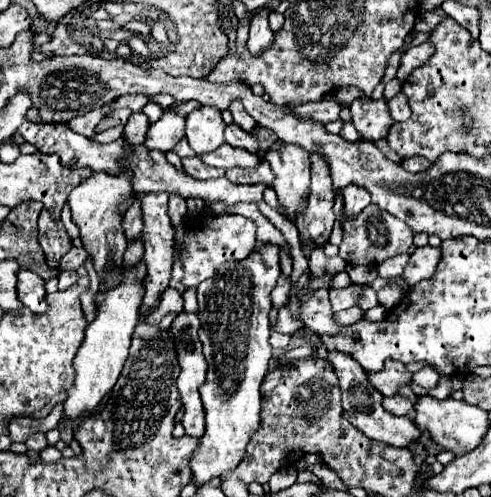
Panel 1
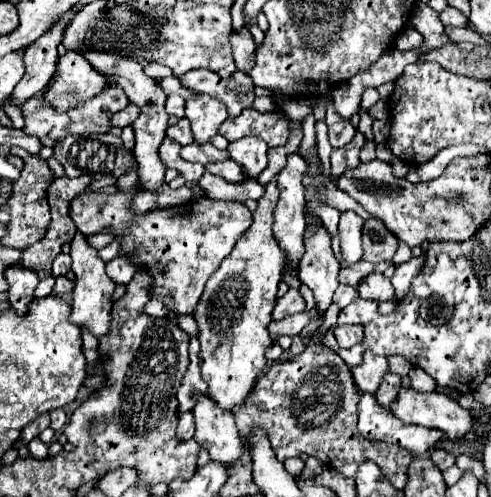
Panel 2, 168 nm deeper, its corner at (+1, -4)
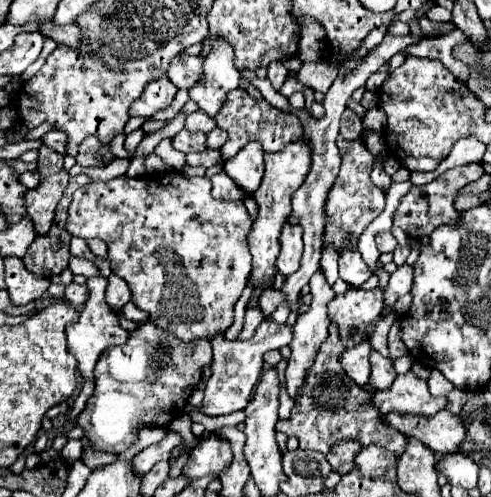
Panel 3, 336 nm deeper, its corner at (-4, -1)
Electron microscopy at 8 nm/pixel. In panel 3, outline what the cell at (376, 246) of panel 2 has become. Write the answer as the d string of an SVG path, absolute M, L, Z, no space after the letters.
M383 231L383 233L377 233L377 249L379 253L393 253L393 249L397 247L397 239L389 233L389 231Z

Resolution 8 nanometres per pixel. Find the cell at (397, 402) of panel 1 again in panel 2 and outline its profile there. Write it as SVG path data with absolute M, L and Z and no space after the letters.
M388 372L388 378L384 378L384 382L380 384L380 390L376 392L376 400L380 402L380 406L384 406L384 408L390 410L390 406L392 406L392 404L396 402L396 398L398 398L400 388L402 388L400 376Z

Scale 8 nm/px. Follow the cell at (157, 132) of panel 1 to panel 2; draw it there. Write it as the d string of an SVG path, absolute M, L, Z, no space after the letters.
M180 118L178 124L168 126L166 136L168 136L170 140L174 140L174 142L180 142L182 146L192 144L192 132L190 132L190 126L188 126L188 120L186 120L186 118Z

